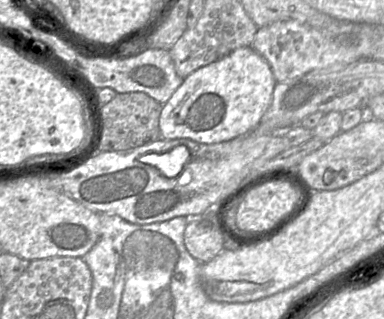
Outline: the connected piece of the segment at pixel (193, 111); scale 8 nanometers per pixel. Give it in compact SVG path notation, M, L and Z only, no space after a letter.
M242 47L188 77L163 105L159 118L161 138L191 139L215 144L252 132L271 105L277 82L268 62L251 47Z

